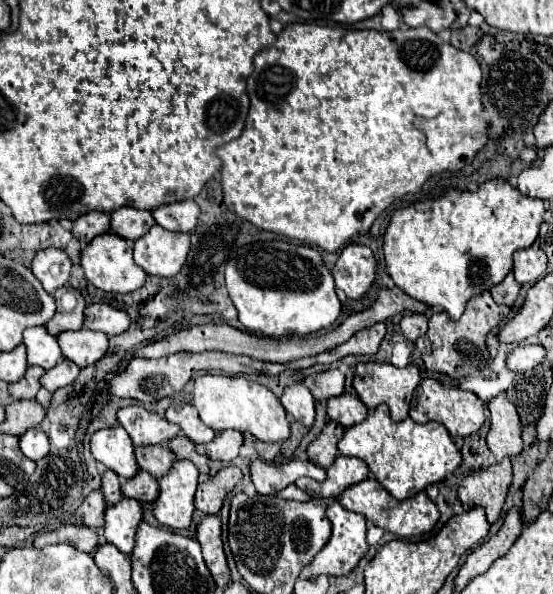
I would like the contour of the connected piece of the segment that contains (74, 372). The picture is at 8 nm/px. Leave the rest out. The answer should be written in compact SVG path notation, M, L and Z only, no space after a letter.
M62 358L54 368L46 370L42 374L42 388L46 388L48 392L56 392L58 388L70 386L78 374L80 374L80 368L76 364L72 364L70 360Z

